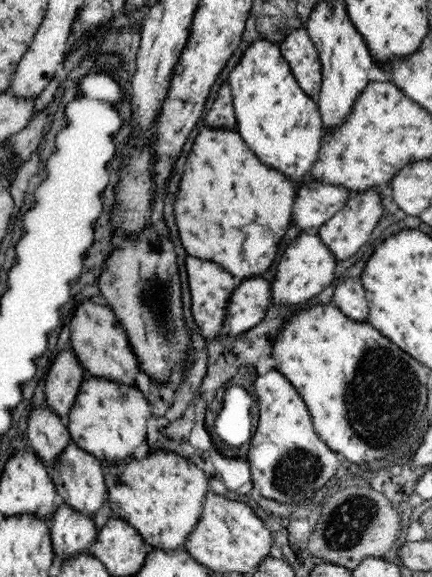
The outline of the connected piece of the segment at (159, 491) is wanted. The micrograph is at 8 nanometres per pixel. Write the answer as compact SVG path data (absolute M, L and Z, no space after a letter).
M163 450L151 452L142 460L118 462L117 464L102 463L106 469L105 486L111 511L116 517L134 526L149 549L160 549L165 552L186 551L185 543L194 531L201 518L204 502L209 493L208 478L194 463L180 455Z

